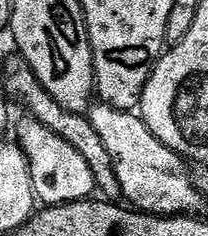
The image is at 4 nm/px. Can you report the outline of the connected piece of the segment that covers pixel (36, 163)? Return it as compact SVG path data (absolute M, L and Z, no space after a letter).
M29 116L23 118L23 122L18 126L16 141L22 147L26 159L30 161L30 175L34 185L35 199L43 207L87 201L95 193L96 187L92 168L88 168L84 156L80 156L80 152L72 148L72 144L60 140L56 132L40 124L37 119Z

